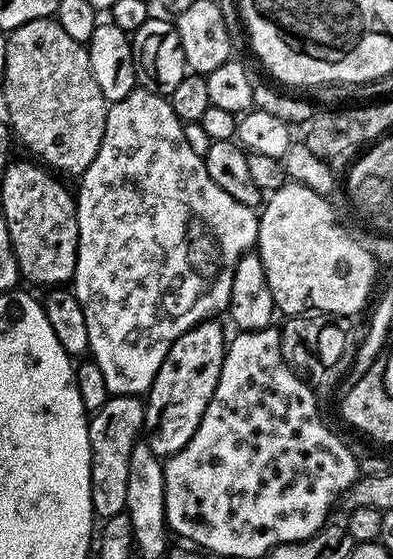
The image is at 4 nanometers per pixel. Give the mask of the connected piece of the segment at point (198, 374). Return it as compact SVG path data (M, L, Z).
M205 320L191 326L166 352L166 360L162 360L162 368L158 368L158 376L154 376L144 402L143 441L148 443L150 452L154 452L167 460L173 458L198 432L198 424L202 424L202 416L206 416L206 408L214 396L214 388L218 388L218 380L224 363L226 337L224 330L216 322Z

